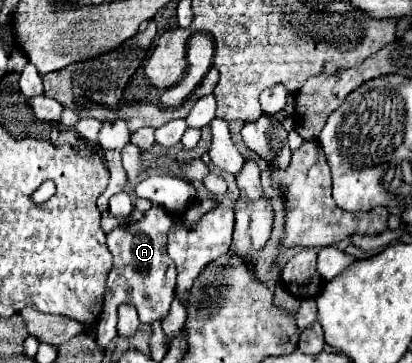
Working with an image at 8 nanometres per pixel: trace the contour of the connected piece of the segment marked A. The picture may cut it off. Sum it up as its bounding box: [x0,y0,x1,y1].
[96,207,176,347]

